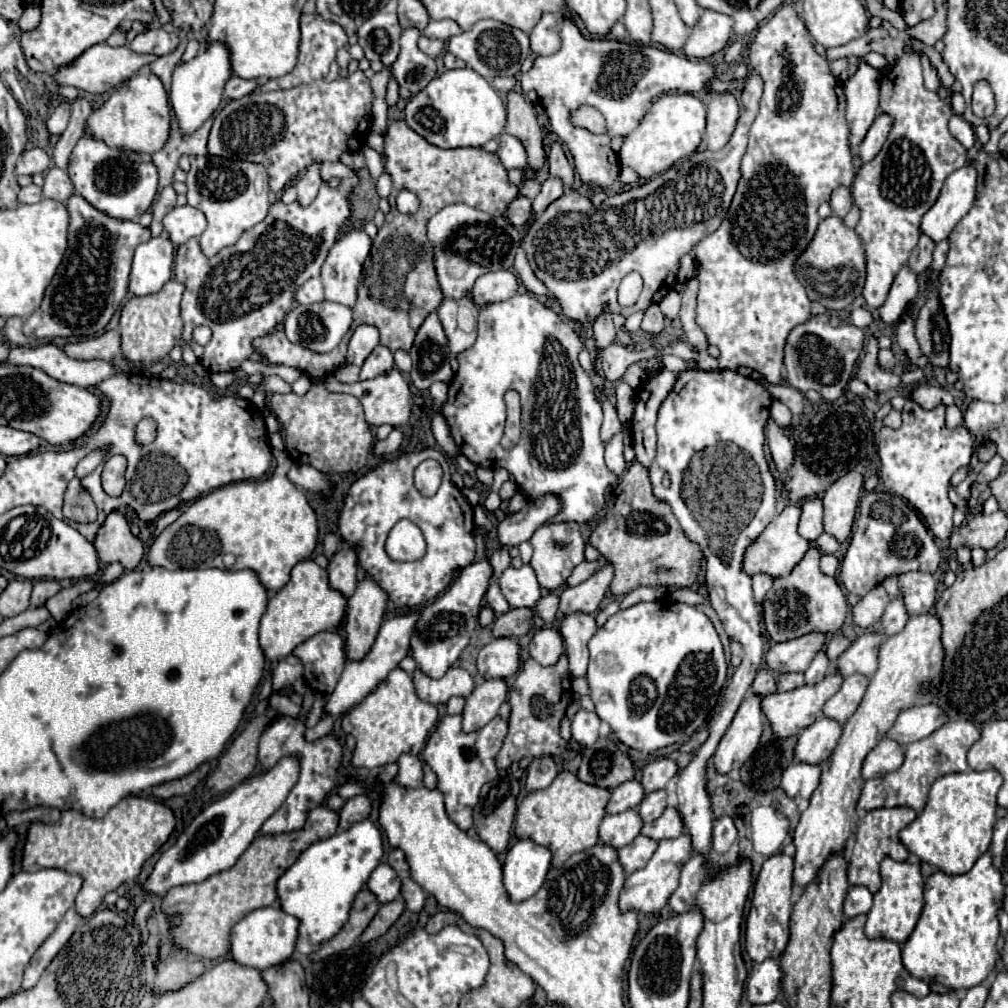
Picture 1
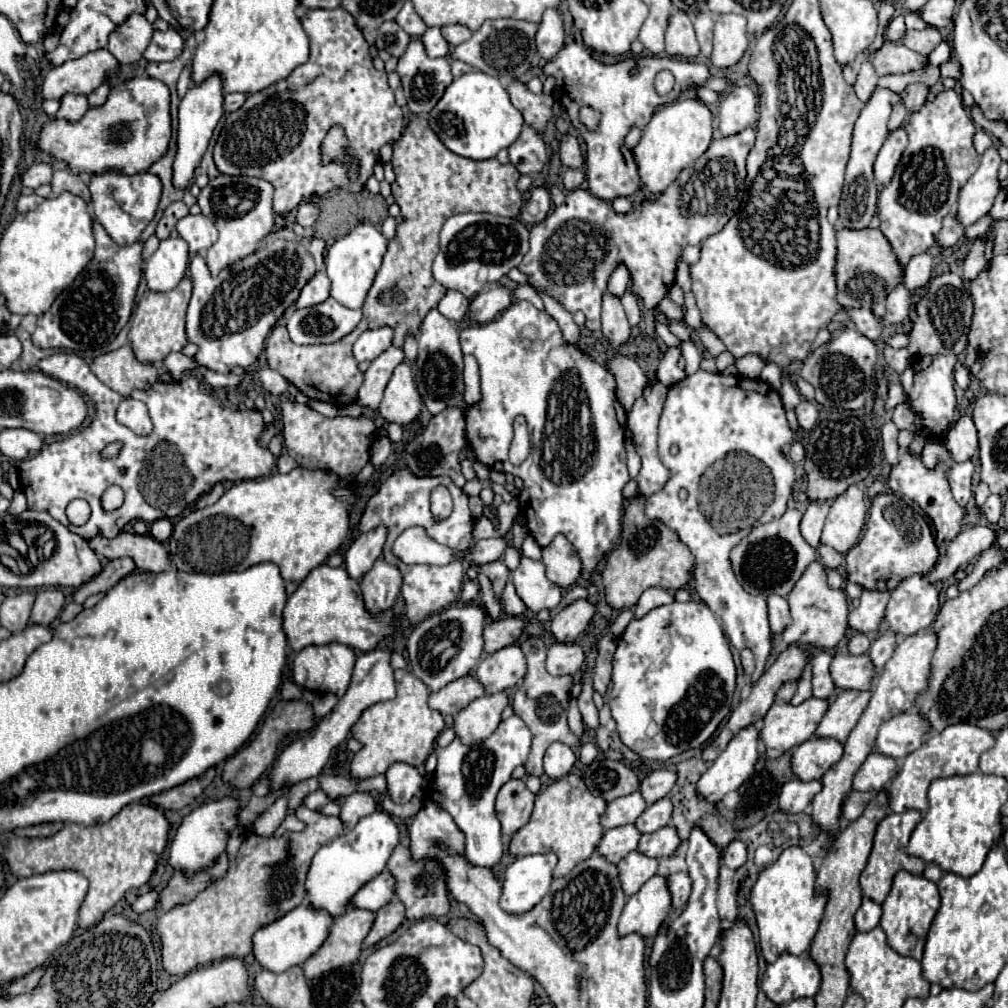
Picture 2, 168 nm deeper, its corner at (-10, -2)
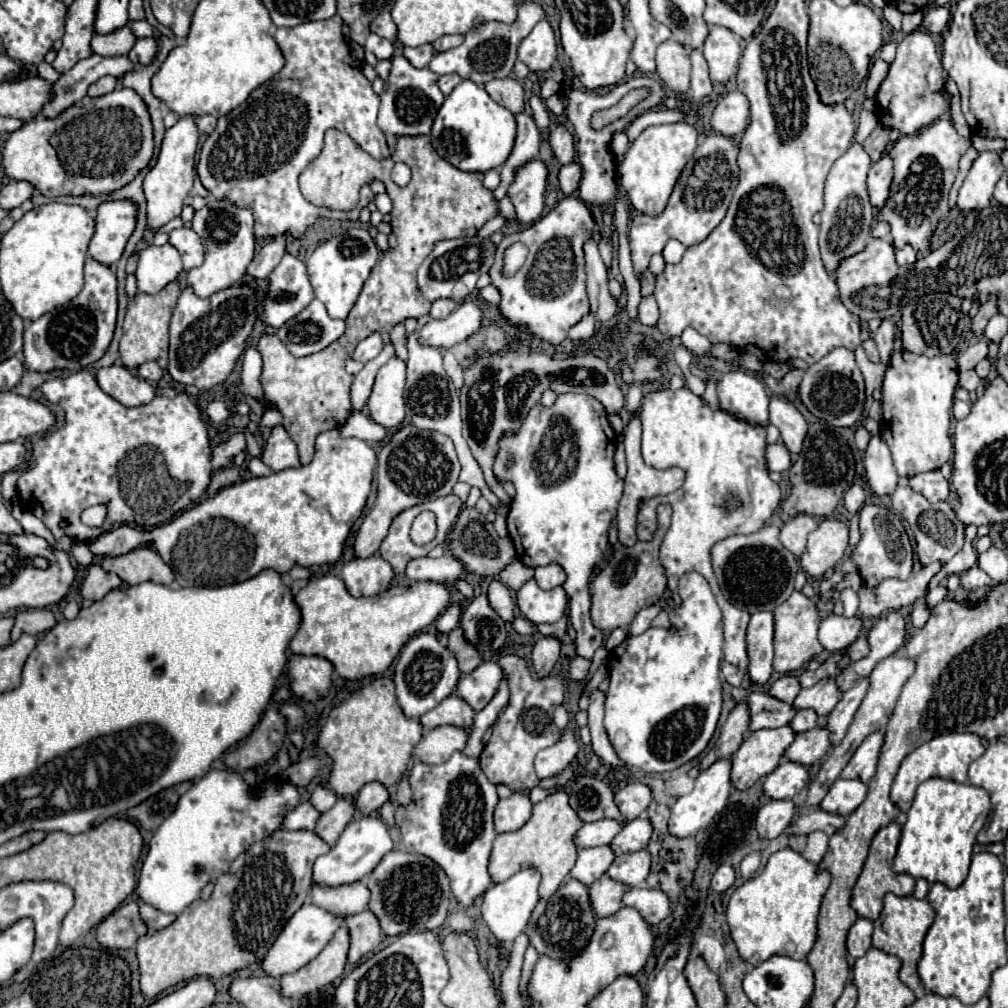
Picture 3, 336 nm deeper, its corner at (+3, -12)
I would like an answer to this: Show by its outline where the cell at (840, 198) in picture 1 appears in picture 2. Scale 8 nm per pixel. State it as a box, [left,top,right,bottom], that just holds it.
[839,87,899,229]

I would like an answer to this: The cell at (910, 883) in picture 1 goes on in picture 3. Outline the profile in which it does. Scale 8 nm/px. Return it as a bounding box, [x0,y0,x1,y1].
[872,895,934,997]

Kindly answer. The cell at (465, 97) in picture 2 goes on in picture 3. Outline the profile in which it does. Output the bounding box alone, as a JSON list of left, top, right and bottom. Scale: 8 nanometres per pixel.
[430,81,516,173]

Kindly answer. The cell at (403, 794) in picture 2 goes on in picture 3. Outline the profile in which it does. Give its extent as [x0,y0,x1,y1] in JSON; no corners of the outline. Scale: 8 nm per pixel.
[354,783,390,815]

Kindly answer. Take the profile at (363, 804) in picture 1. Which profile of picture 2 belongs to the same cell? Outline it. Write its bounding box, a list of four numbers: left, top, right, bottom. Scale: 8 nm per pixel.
[339,793,377,831]

